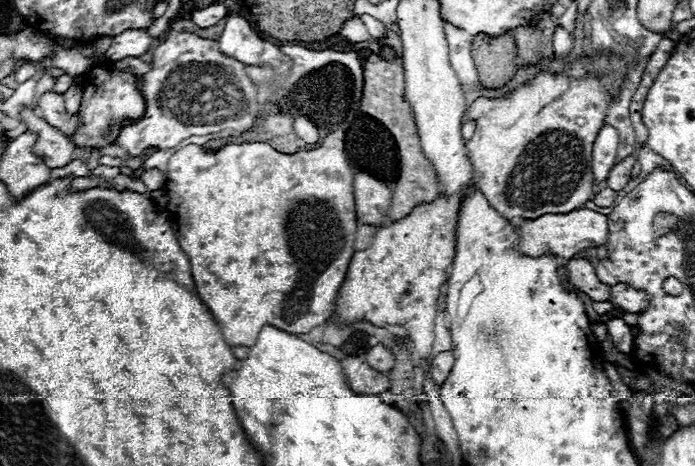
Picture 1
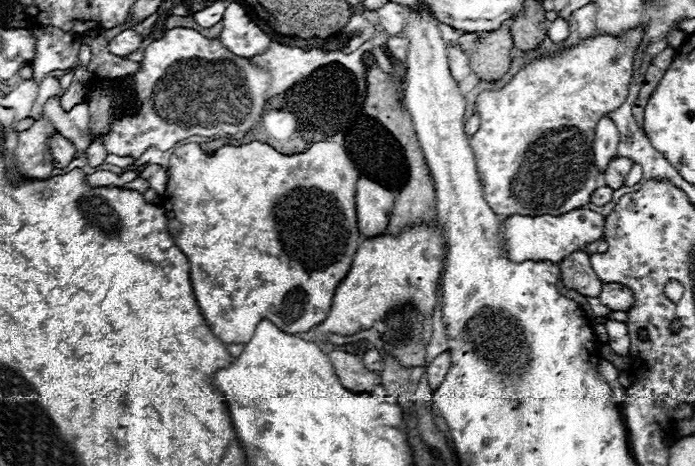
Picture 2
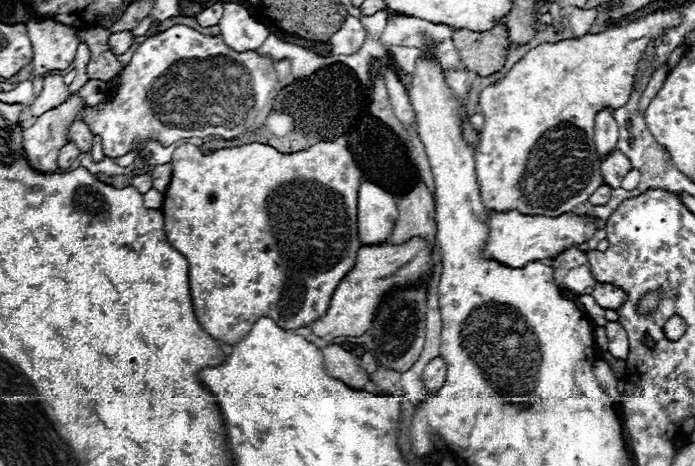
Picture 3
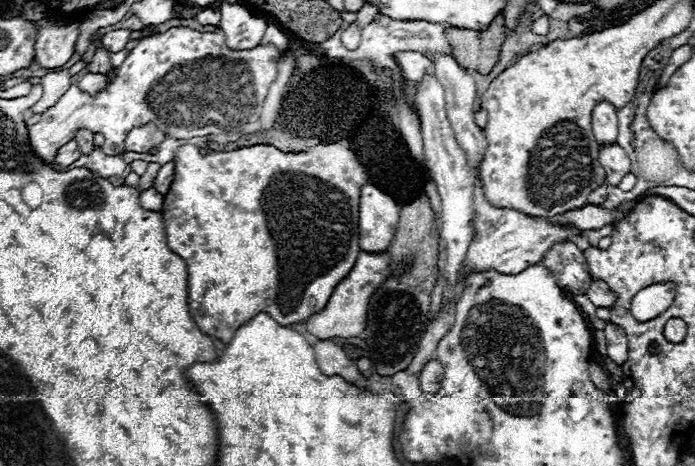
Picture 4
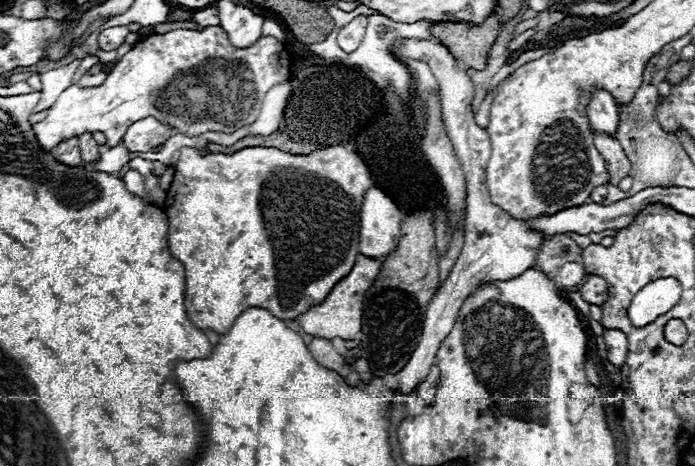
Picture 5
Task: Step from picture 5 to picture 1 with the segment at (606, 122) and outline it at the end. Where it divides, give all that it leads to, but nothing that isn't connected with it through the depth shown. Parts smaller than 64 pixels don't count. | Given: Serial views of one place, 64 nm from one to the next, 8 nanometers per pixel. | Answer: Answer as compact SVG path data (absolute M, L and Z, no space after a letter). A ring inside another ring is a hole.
M604 124L596 136L594 142L594 150L592 150L592 170L594 170L594 178L598 180L606 180L608 170L614 166L616 162L616 148L618 148L618 132Z

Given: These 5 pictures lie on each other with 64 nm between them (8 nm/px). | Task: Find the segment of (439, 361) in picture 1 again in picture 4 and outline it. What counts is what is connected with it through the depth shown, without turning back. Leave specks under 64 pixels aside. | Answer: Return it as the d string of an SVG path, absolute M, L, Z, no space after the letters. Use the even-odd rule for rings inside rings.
M430 360L420 374L420 390L430 398L438 392L440 380L442 380L442 364L438 360Z

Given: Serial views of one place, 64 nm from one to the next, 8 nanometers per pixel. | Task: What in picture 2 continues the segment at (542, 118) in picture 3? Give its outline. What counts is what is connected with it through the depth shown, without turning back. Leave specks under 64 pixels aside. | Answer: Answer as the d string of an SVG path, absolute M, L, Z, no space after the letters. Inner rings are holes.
M634 28L622 36L588 36L576 46L562 46L558 52L534 58L504 88L484 90L478 96L476 114L480 114L480 130L470 138L470 148L476 158L484 200L494 212L504 218L510 214L566 214L566 210L576 210L590 202L592 192L602 182L592 150L596 122L602 114L626 102L634 74L634 52L642 42L642 34L642 28Z

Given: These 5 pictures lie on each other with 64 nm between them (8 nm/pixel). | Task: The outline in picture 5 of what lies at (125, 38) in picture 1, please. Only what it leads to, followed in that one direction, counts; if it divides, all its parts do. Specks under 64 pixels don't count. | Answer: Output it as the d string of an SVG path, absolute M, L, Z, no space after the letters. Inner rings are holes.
M122 26L122 38L120 38L118 28L102 30L102 32L98 34L98 48L100 48L100 50L106 50L106 52L108 52L108 50L116 50L116 48L124 42L126 34L128 34L128 28L126 28L126 26Z

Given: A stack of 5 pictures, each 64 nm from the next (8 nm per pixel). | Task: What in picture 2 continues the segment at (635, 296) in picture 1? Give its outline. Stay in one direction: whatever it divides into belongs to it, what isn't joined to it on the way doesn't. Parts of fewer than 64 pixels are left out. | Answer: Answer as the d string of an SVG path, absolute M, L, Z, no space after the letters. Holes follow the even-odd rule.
M602 284L602 292L598 294L598 300L610 310L628 310L634 302L632 292L622 284Z

